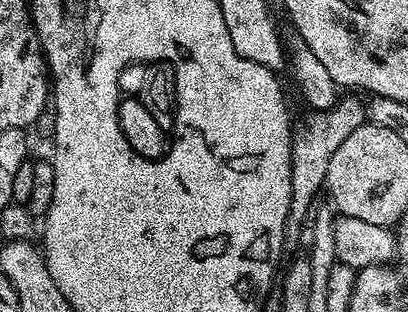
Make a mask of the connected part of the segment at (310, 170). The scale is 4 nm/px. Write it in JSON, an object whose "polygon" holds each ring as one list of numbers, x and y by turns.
{"polygon":[[341,96,330,110,318,110,308,116,310,118,306,120,305,127,296,131,291,152,291,208,287,212,285,225,285,250,289,252,302,245,300,232,310,221,311,211,318,201,317,193,322,193,327,164,331,156,335,156,335,148,339,148,339,144,343,144,343,140,347,140,355,128,366,125,367,106,357,98]]}

